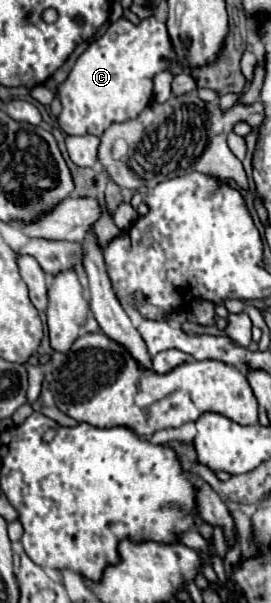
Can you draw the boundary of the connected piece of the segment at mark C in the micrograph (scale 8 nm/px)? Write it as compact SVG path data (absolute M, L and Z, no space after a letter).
M150 16L138 26L126 18L112 22L108 30L78 56L66 82L58 88L62 102L58 116L60 128L66 134L102 136L110 124L132 120L152 102L152 78L166 70L170 56L166 24L158 18Z

